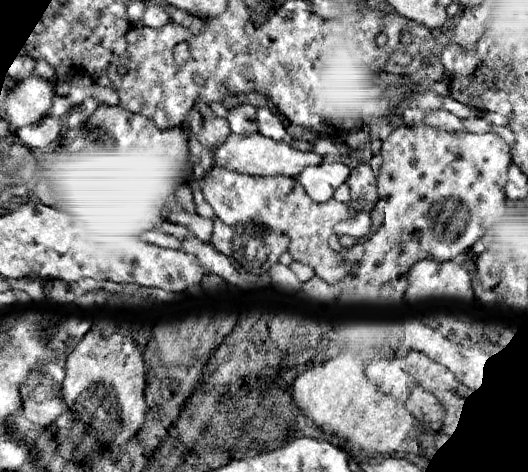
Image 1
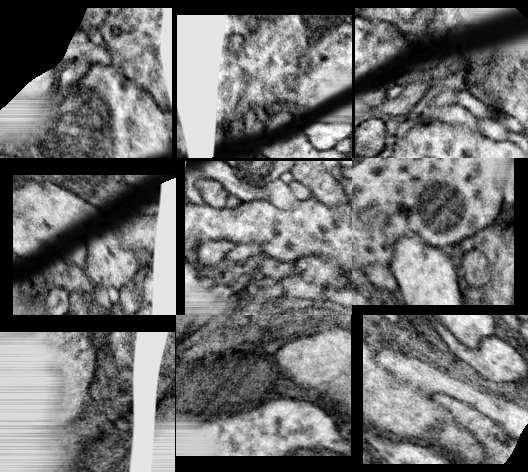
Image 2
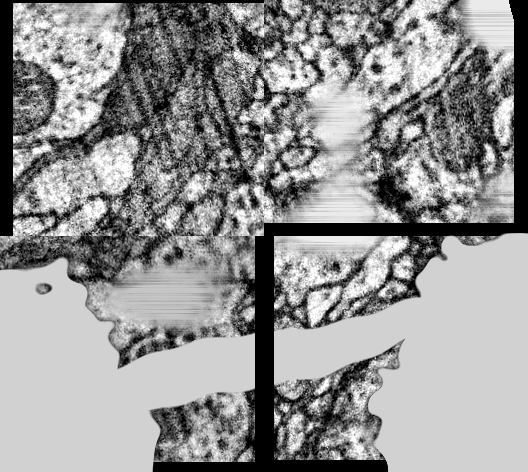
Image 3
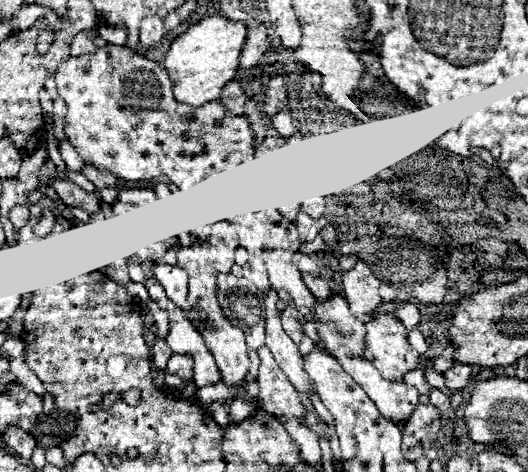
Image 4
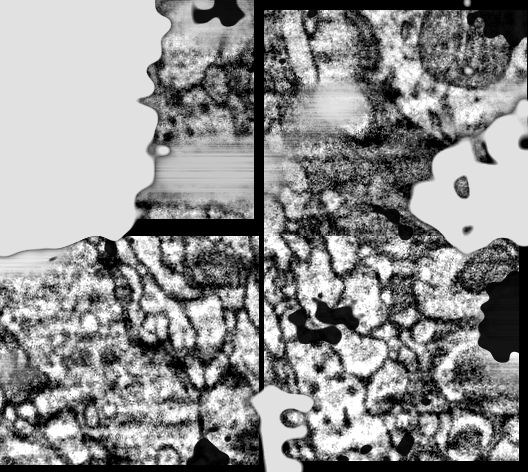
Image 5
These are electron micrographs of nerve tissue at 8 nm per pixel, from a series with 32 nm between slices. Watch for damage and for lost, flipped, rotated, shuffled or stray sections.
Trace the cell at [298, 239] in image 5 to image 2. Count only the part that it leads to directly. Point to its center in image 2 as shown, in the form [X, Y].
[209, 253]

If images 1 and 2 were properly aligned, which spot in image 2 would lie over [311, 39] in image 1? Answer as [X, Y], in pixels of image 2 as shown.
[364, 58]

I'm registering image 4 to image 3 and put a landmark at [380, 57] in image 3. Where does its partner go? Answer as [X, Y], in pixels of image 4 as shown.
[389, 442]

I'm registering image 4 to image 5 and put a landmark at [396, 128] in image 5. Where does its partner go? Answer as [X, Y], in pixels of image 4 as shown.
[378, 91]

